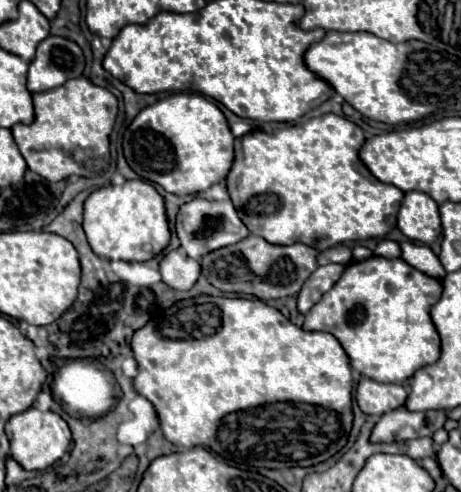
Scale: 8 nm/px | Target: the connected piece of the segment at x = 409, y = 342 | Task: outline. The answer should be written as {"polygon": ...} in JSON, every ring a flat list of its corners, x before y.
{"polygon":[[370,256,366,260,356,260,348,264,340,280,320,298,318,304,304,316,304,330,330,332,346,350,350,364,362,376,376,382,396,382,402,384,414,376,416,370,434,364,440,358,440,336,430,318,430,308,440,300,442,280,432,278,402,258,382,258]]}

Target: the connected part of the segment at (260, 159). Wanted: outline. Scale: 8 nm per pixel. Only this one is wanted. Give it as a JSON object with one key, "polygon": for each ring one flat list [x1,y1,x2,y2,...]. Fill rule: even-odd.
{"polygon":[[322,114,304,124,288,126,272,134,258,130,238,138,234,144,234,166,226,178,226,184,246,228,270,244,290,246,302,242,318,252,350,240,356,242,386,236,390,232,390,216,392,228,396,226,404,192,372,176,358,156,362,144,364,130,348,118,336,114]]}

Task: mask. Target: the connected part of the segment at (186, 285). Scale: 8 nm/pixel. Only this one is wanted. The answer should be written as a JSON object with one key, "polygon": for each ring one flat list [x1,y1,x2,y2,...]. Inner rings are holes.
{"polygon":[[174,250,160,262,162,280,174,290,190,290,200,278,200,264,192,260,184,250]]}

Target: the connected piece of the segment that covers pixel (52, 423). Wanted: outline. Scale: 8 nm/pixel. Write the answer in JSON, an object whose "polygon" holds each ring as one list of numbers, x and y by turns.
{"polygon":[[28,408,20,414,14,414,6,422,6,436,10,440,10,456,24,468,24,470,44,470,52,466,70,446,72,434,68,424,54,412,40,412,38,408]]}

